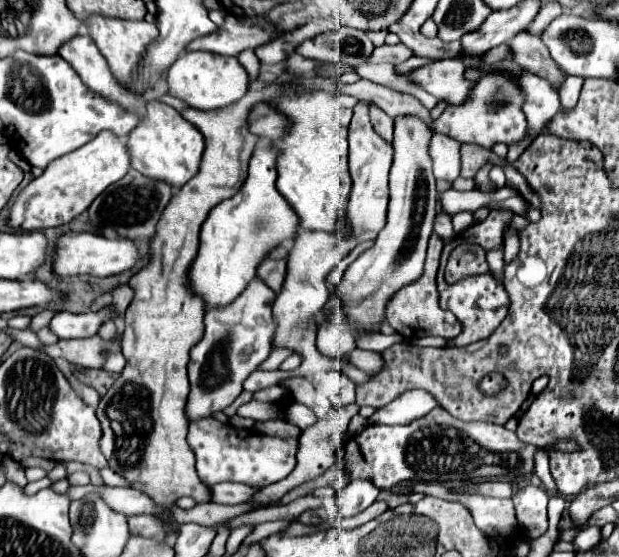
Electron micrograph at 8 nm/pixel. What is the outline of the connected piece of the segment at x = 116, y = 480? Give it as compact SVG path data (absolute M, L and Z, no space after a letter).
M103 469L101 471L101 477L103 477L103 481L107 483L107 485L117 485L117 487L127 487L129 483L125 483L125 479L121 479L121 475L117 475L115 471L111 471L111 469Z

